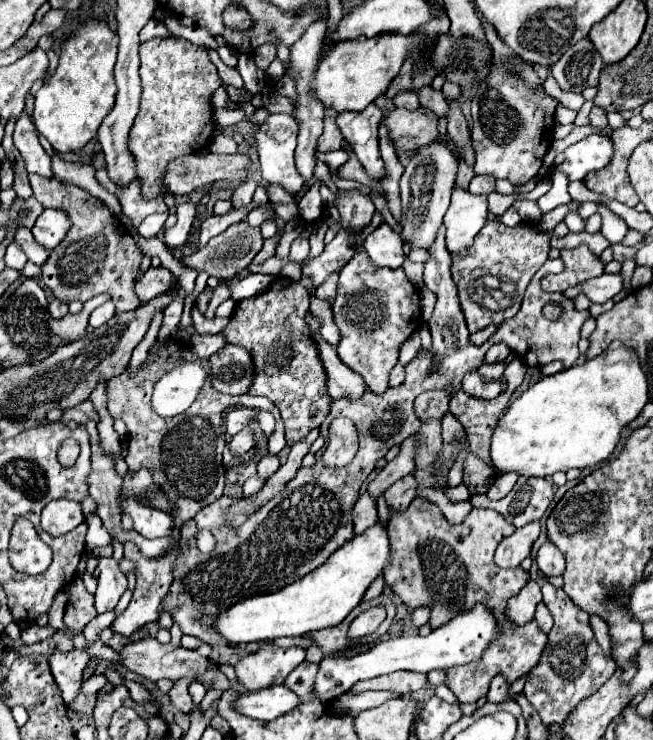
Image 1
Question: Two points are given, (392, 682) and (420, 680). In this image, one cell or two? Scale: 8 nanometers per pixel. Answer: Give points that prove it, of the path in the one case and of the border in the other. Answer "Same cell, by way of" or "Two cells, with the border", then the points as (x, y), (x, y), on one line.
Same cell, by way of (406, 680)

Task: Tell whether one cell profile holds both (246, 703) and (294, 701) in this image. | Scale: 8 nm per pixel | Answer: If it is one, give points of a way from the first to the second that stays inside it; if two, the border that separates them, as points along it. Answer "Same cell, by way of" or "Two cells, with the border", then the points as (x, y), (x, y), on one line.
Same cell, by way of (270, 701)

